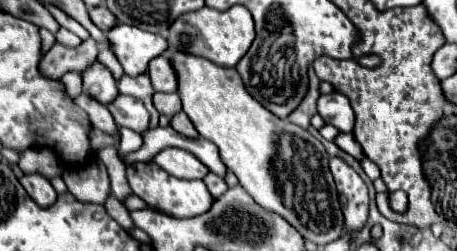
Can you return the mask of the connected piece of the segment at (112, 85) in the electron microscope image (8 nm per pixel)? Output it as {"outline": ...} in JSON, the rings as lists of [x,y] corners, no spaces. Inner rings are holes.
{"outline":[[[98,59],[80,73],[82,77],[82,93],[98,99],[100,103],[108,105],[112,99],[116,99],[116,81],[108,67],[104,67]]]}

